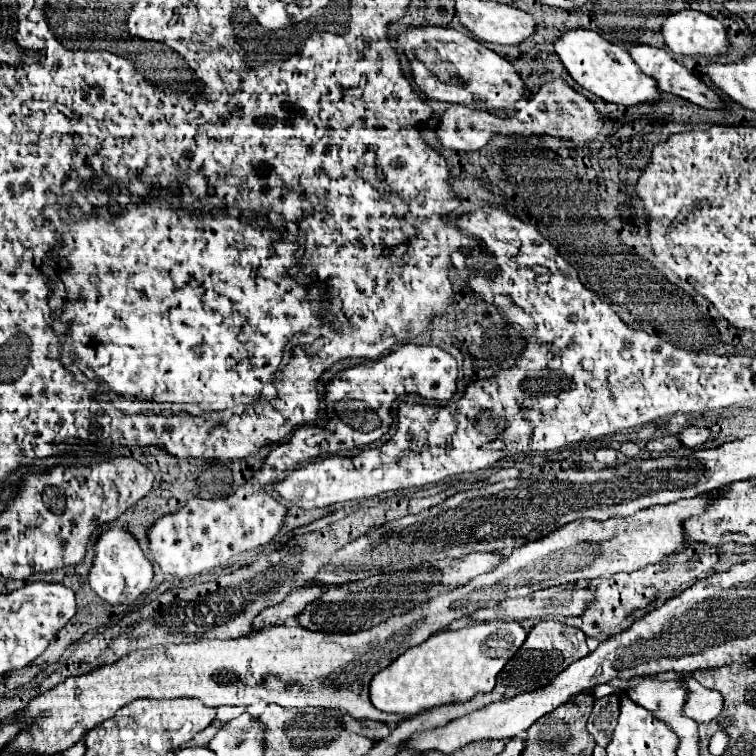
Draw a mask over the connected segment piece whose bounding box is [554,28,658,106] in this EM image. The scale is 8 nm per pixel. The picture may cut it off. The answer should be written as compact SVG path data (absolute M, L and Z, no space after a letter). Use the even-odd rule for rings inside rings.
M588 28L566 30L556 38L554 50L560 56L562 64L566 66L568 74L580 86L594 92L602 100L618 102L618 104L626 104L626 106L658 100L658 86L656 86L654 78L646 76L622 46L616 46L616 44L604 40L596 30L588 30Z

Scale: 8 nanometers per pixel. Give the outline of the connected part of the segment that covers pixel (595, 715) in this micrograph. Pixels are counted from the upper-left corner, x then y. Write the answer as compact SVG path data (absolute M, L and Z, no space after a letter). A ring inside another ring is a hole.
M617 693L594 701L592 713L588 718L587 729L596 738L596 744L606 746L610 742L610 736L612 736L612 730L617 724L618 716Z

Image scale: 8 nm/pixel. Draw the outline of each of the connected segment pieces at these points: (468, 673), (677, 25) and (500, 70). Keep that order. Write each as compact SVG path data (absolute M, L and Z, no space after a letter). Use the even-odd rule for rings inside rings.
M480 622L466 626L462 630L446 630L430 636L420 646L408 648L402 656L398 656L390 666L380 670L372 682L370 682L370 700L380 712L388 714L400 714L400 716L416 716L434 708L440 708L444 704L462 704L472 700L476 694L490 692L496 684L498 672L504 668L504 664L514 656L514 652L520 648L520 644L526 638L526 630L518 622Z
M682 10L666 14L666 20L660 28L666 46L672 52L688 56L718 56L726 52L726 28L714 16Z
M410 26L406 32L398 34L398 46L408 50L420 50L418 58L410 60L412 78L420 92L428 98L464 104L480 110L498 110L498 108L514 108L514 104L522 98L524 84L512 64L486 48L482 42L468 38L466 34L444 28L444 26ZM420 58L434 58L434 64L426 64Z

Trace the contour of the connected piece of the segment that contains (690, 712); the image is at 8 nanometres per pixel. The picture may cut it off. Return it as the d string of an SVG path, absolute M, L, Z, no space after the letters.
M678 676L678 682L688 686L684 700L684 714L698 723L710 723L722 712L722 696L714 690L700 686L696 680L688 676Z

